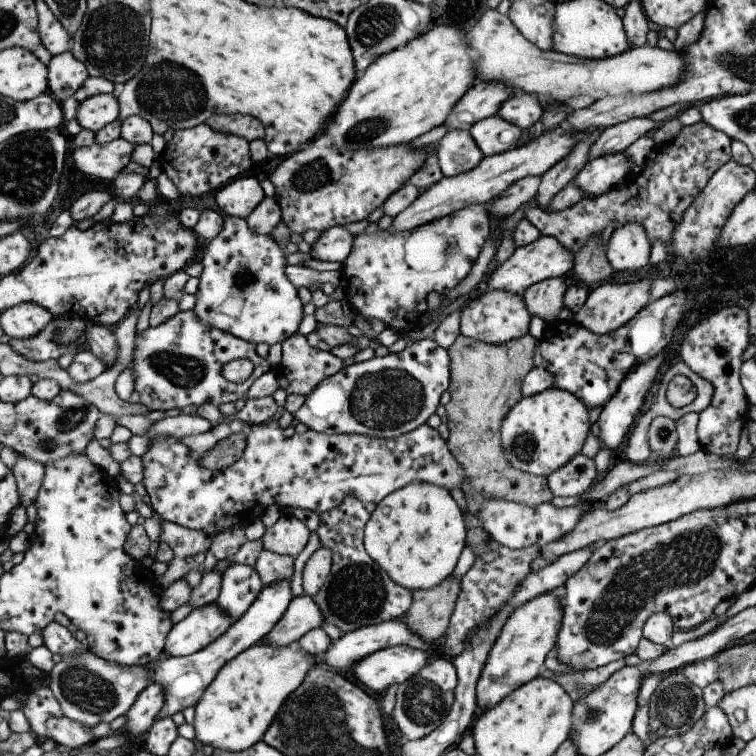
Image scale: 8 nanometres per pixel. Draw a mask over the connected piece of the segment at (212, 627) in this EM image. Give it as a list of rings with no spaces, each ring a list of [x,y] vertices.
[[[215,603],[191,609],[167,633],[163,651],[171,657],[190,655],[221,636],[231,623],[232,618]]]

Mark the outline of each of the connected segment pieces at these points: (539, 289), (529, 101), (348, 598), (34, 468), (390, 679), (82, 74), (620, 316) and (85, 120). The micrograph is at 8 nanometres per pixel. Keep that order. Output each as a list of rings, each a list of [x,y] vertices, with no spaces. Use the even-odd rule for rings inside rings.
[[[561,278],[545,279],[528,286],[522,292],[525,308],[530,316],[538,316],[545,323],[558,318],[566,286]]]
[[[516,90],[501,104],[495,115],[520,129],[529,128],[541,118],[542,106],[535,95]]]
[[[347,495],[341,504],[318,513],[315,530],[320,546],[331,551],[332,563],[312,599],[321,611],[324,622],[337,626],[341,634],[391,619],[401,620],[412,601],[412,591],[394,583],[365,552],[362,536],[370,514],[363,506],[353,495]]]
[[[19,455],[11,472],[16,482],[19,505],[25,508],[35,500],[42,483],[44,465]]]
[[[390,646],[360,658],[350,670],[355,680],[373,692],[401,684],[430,660],[429,652],[406,646]]]
[[[69,50],[51,56],[46,69],[48,92],[59,102],[72,96],[88,77],[85,66]]]
[[[640,279],[636,282],[622,284],[613,282],[599,283],[595,288],[589,289],[583,306],[573,314],[572,320],[578,326],[590,330],[596,335],[613,332],[628,323],[629,319],[632,319],[647,304],[651,282],[651,279]]]
[[[111,93],[90,96],[78,103],[76,122],[82,129],[94,133],[118,118],[118,102]]]

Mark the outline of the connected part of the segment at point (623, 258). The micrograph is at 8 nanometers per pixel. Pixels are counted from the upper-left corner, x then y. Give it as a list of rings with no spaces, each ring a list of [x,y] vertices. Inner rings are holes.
[[[638,222],[615,228],[605,247],[613,271],[639,270],[648,263],[650,242]]]

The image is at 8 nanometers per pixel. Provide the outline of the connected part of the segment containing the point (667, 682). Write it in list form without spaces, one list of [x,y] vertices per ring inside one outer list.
[[[672,671],[665,675],[657,683],[648,704],[648,729],[651,736],[656,737],[677,737],[687,732],[695,724],[701,715],[706,711],[702,699],[702,692],[698,686],[691,685],[679,672]]]

